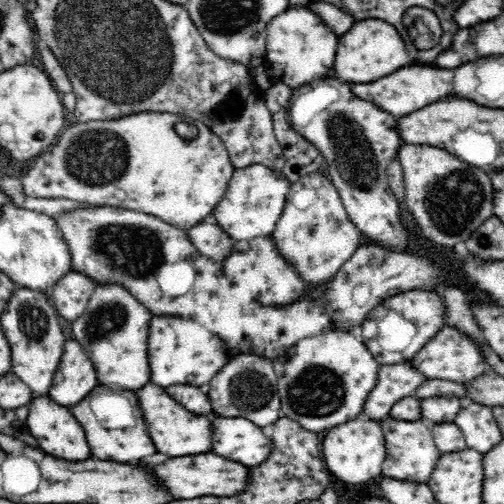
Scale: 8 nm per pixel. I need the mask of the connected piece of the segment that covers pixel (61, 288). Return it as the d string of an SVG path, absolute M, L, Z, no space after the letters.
M71 271L60 278L52 290L52 300L57 314L66 320L76 320L87 307L96 283L84 274Z

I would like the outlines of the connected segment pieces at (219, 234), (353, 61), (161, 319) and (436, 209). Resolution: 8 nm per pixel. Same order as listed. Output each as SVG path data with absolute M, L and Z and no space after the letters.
M198 224L186 230L190 241L200 251L201 255L212 261L224 261L232 252L232 238L216 224Z
M369 18L355 22L346 34L340 36L336 64L331 75L340 77L348 84L371 83L399 71L408 64L411 62L406 52L406 44L398 29L385 20Z
M156 316L150 320L148 337L148 362L150 381L161 387L188 383L195 387L208 386L211 378L236 354L224 340L192 319L175 316Z
M404 143L398 158L403 170L405 201L423 236L442 246L465 242L480 224L494 215L492 181L481 167L462 161L456 154L430 145Z

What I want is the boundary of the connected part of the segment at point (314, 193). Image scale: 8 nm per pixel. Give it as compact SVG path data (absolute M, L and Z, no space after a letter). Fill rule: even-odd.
M325 171L310 173L291 184L282 216L273 232L278 253L293 265L308 290L332 282L344 262L348 262L363 243L360 231L349 219L338 189Z

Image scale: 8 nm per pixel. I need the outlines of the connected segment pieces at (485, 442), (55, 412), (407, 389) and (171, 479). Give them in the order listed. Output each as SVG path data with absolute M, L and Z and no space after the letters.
M464 403L454 421L464 435L467 448L485 453L502 442L502 431L490 407Z
M47 396L33 399L28 407L30 414L27 418L27 427L30 434L38 440L38 446L42 451L52 454L56 458L64 458L64 460L86 460L90 456L90 448L84 438L84 430L76 422L76 418L70 414L68 408L56 404Z
M410 361L380 365L378 384L372 388L372 394L364 404L364 414L368 414L376 422L388 417L392 406L400 398L417 399L416 390L426 379L426 375L412 367Z
M212 452L170 458L164 464L150 464L150 468L158 474L158 478L164 482L164 486L172 492L174 498L197 499L200 496L236 496L236 494L244 492L244 488L248 488L248 480L250 480L250 467Z

